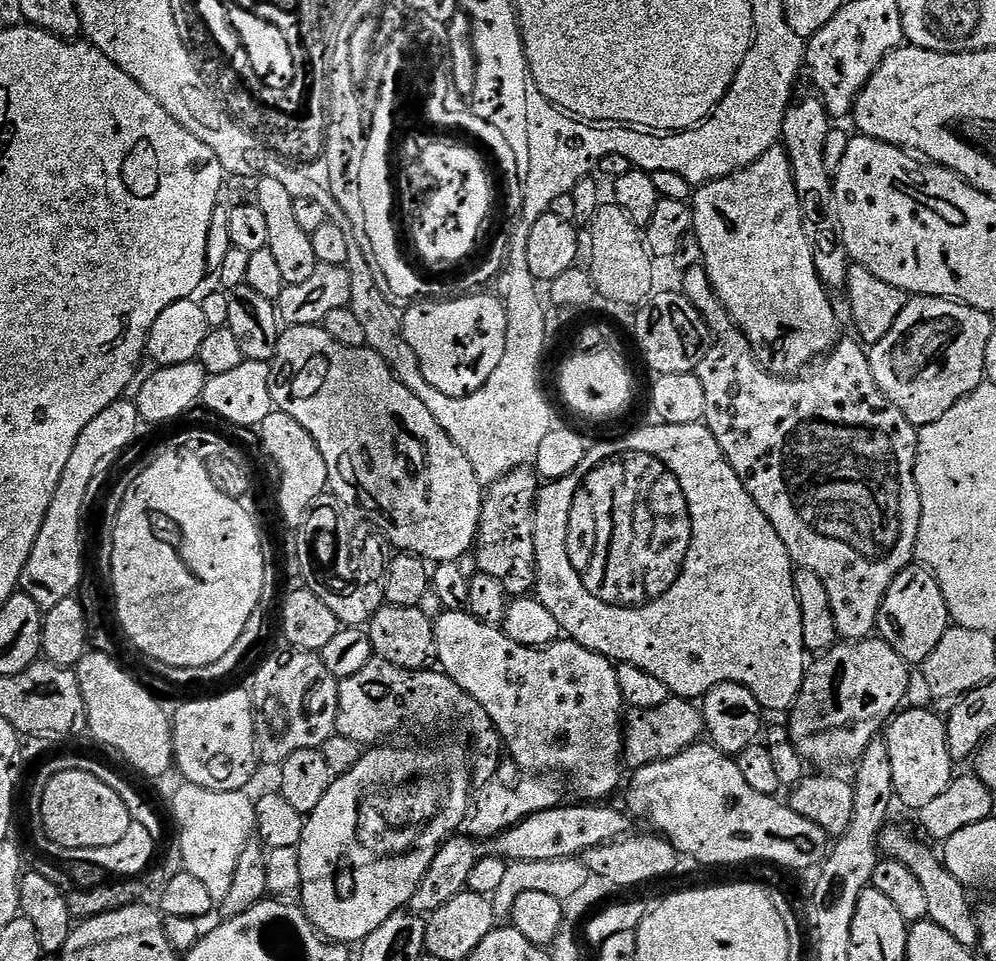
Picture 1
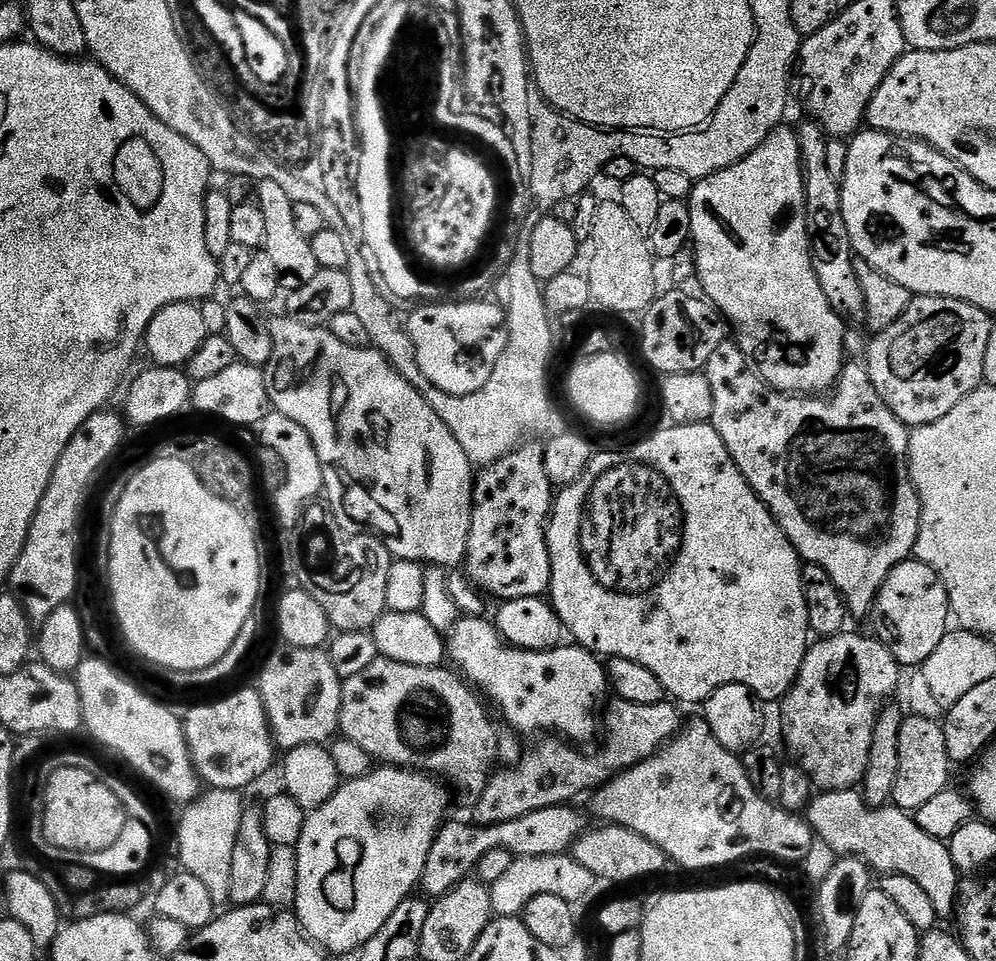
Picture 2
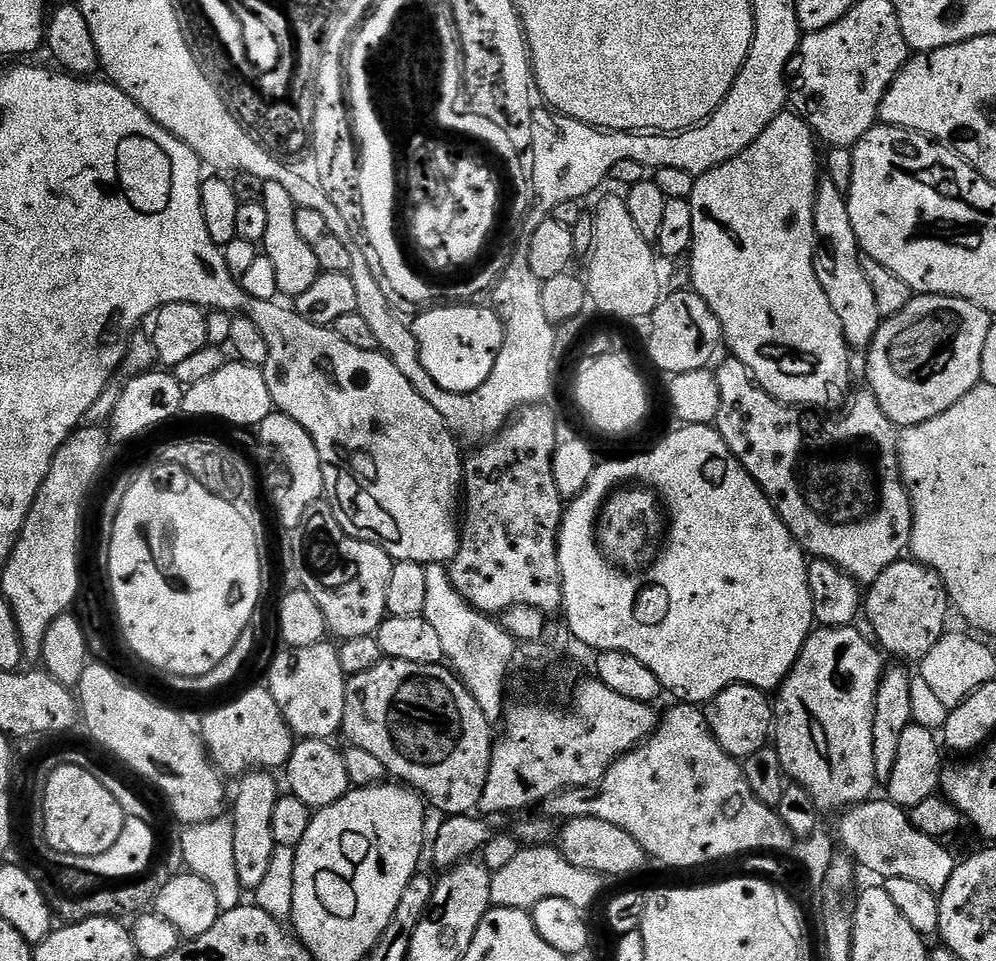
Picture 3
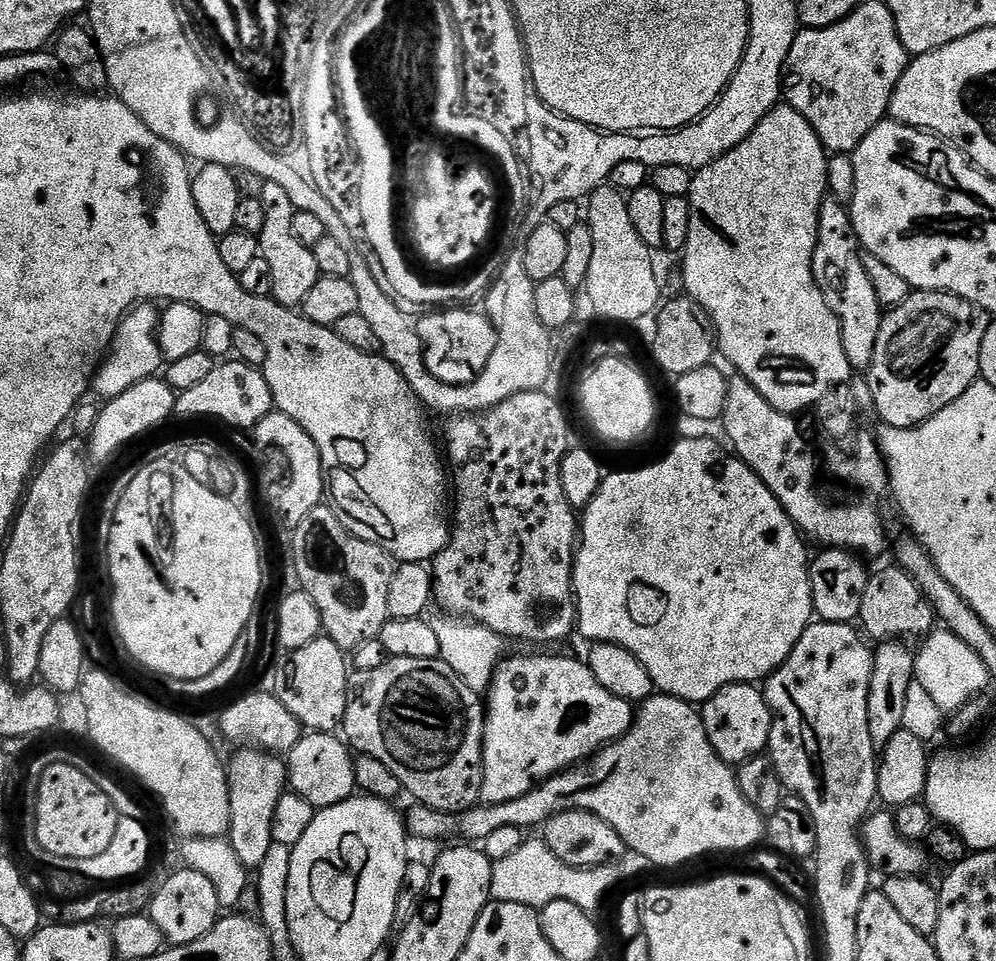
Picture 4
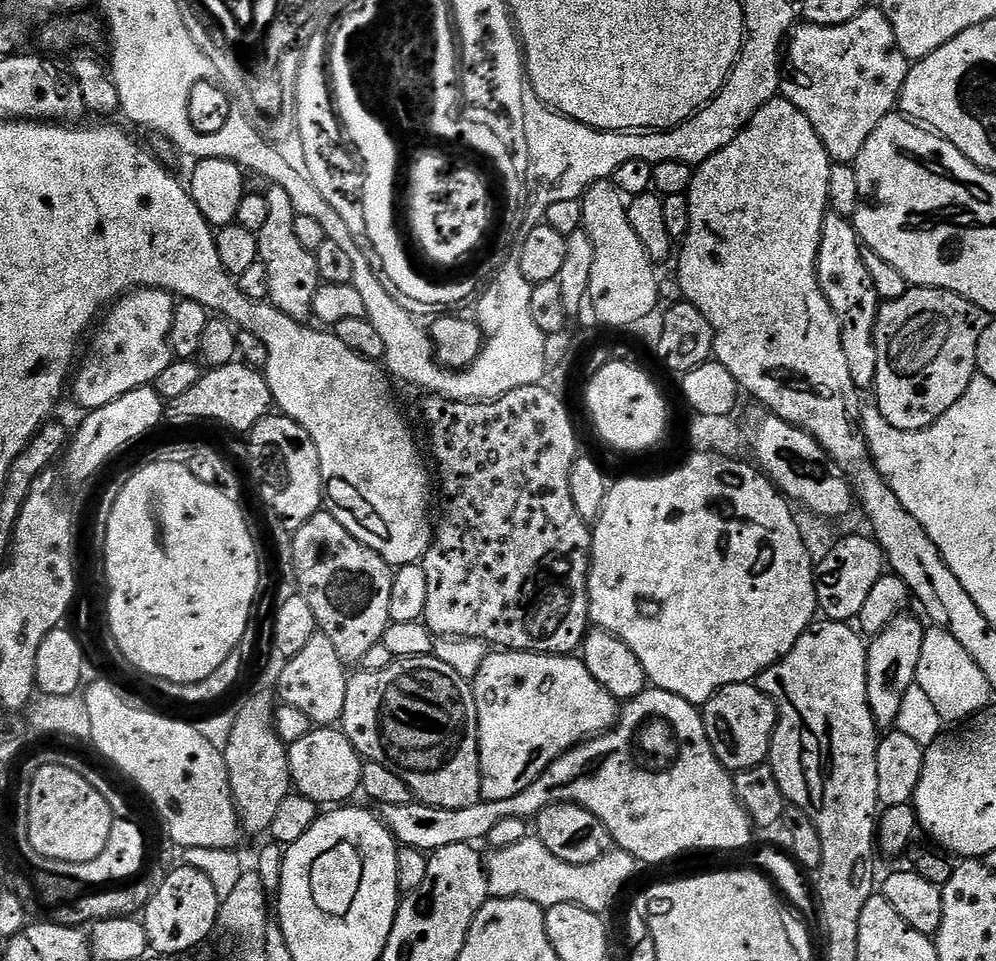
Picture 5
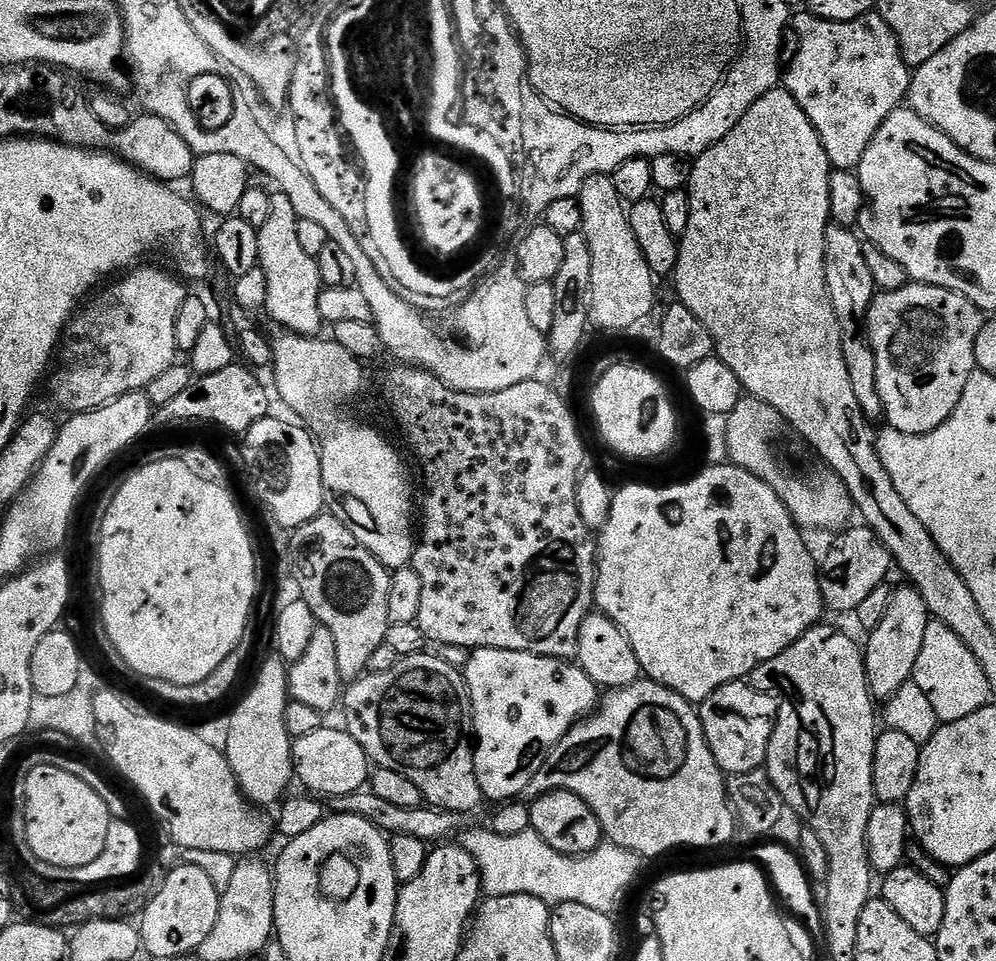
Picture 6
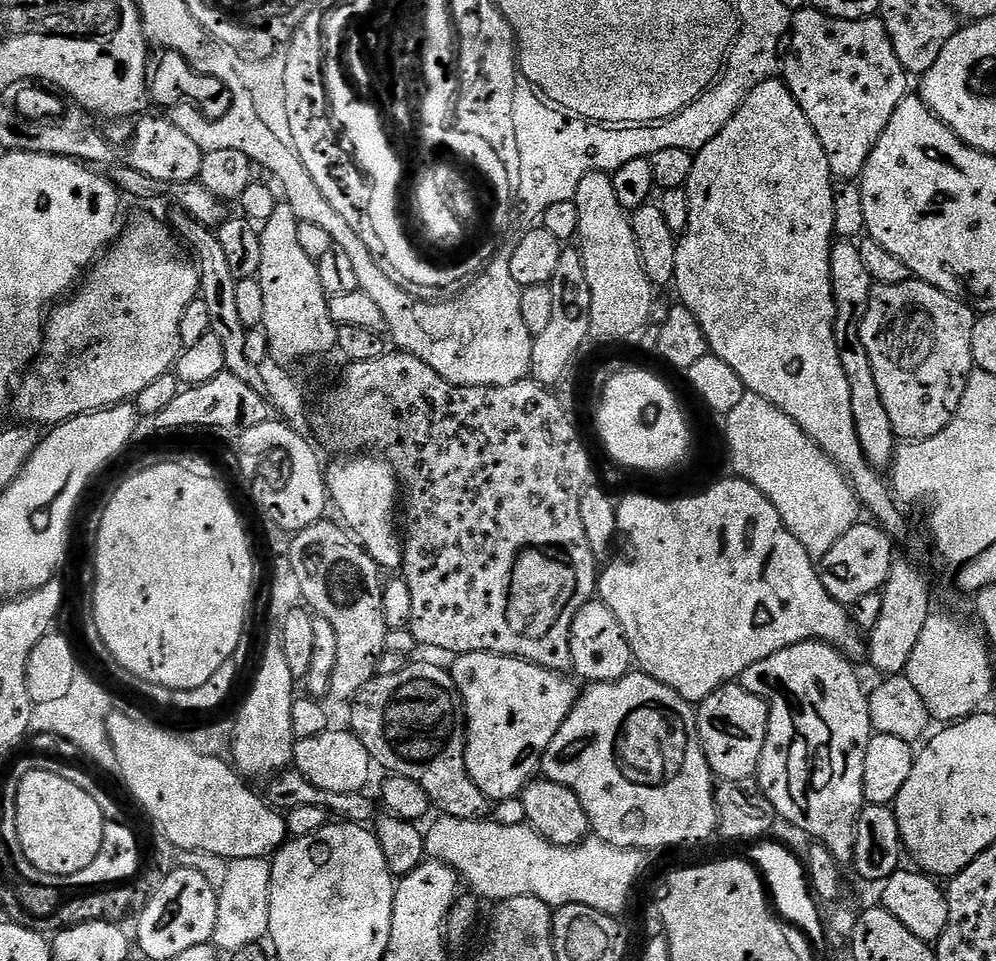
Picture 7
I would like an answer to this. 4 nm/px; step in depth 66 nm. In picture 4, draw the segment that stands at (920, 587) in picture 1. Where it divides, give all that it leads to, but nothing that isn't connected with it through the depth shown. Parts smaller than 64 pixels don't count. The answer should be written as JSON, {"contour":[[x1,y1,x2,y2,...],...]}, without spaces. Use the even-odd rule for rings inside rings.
{"contour":[[899,566,891,567,884,568,881,572,873,571,869,575,868,585,862,594,859,627,869,641,896,642,901,638,908,638,904,636,923,638,933,631,937,623,936,613,932,611,930,602,924,597,922,590,918,590,914,578,910,578,910,574,903,572]]}

